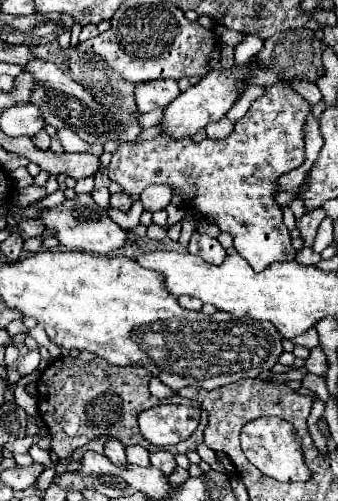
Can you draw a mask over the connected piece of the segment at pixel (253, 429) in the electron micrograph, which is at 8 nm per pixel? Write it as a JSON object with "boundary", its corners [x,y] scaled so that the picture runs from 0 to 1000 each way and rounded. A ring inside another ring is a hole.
{"boundary":[[[796,830],[725,846],[713,858],[713,894],[743,926],[825,962],[902,962],[920,950],[891,910],[891,874],[879,870],[873,854],[837,834]]]}

